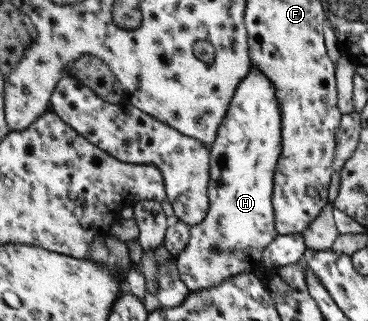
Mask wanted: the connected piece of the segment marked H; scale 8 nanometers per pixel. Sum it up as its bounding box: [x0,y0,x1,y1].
[174,66,282,292]

